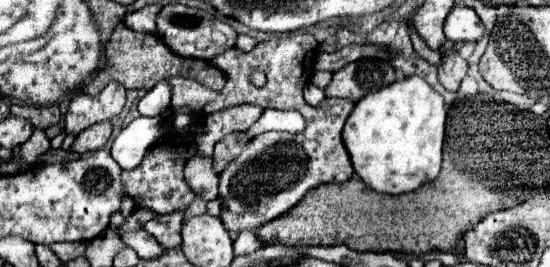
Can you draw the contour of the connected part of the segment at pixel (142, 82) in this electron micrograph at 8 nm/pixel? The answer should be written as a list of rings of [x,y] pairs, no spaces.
[[[118,24],[110,42],[106,42],[106,60],[108,60],[106,70],[98,72],[98,76],[84,88],[86,94],[92,94],[92,96],[100,94],[104,90],[104,86],[112,80],[120,82],[128,90],[152,90],[160,80],[168,80],[174,76],[192,78],[210,90],[222,90],[226,84],[226,74],[220,72],[212,62],[176,56],[164,44],[164,40],[160,40],[160,36],[134,32],[126,24]]]

